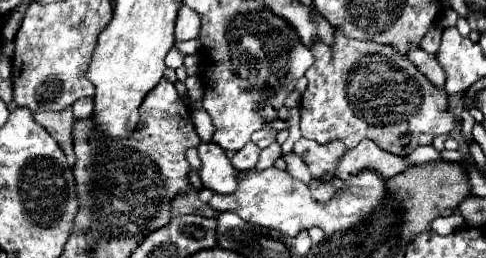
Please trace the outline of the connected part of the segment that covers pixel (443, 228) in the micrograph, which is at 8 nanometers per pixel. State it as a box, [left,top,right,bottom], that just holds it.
[432,213,466,235]

